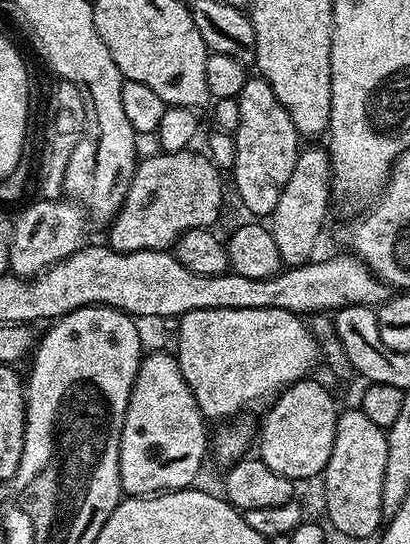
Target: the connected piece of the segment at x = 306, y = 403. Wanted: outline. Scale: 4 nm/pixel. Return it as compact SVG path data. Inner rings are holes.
M314 380L294 382L272 399L269 411L265 414L265 423L259 426L259 457L271 472L287 476L294 480L313 478L324 471L335 444L335 428L339 406L333 403L329 390Z

